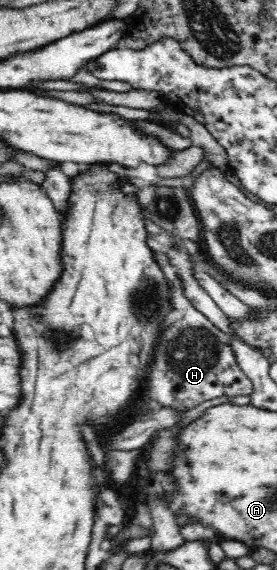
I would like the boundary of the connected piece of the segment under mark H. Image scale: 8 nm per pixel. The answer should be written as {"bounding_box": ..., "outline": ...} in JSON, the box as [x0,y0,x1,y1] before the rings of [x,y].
{"bounding_box":[145,247,253,410],"outline":[[[162,247],[154,253],[154,260],[169,278],[173,308],[175,311],[185,310],[185,315],[181,321],[173,323],[163,333],[157,345],[145,391],[150,402],[153,405],[189,410],[203,401],[209,401],[221,395],[237,397],[237,395],[253,393],[252,382],[244,375],[235,360],[229,337],[217,329],[205,315],[199,313],[191,301],[185,297],[181,289],[181,280],[179,276],[171,273],[169,260],[165,257]]]}

